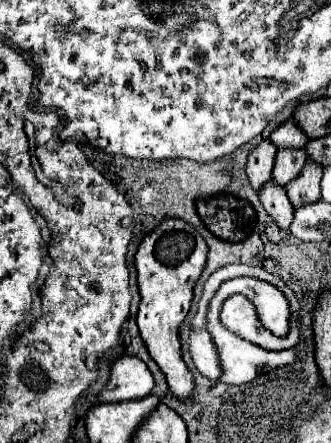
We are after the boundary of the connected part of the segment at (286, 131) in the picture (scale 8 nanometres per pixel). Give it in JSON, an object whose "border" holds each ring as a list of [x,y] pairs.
{"border":[[[286,120],[280,128],[272,132],[270,142],[276,144],[276,148],[304,148],[308,136],[304,136],[304,132],[292,120]]]}

